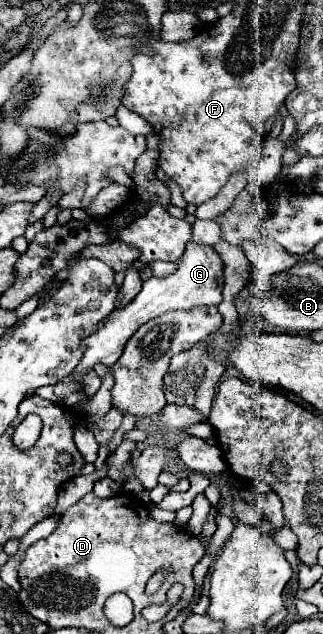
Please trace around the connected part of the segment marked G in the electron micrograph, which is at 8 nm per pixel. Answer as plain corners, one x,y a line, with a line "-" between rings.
187,243
185,255
179,261
177,273
165,279
147,279
143,281
143,289
137,293
137,297
123,309
117,309
111,313
111,317
103,323
103,327
87,339
87,349
75,369
75,373
81,377
85,371
93,369
95,363
111,363
119,359
119,353
123,353
123,345
129,341
129,337
147,321
163,315
171,309
193,309
195,305
219,305
221,303
221,291
223,291
223,261
209,245
193,245

